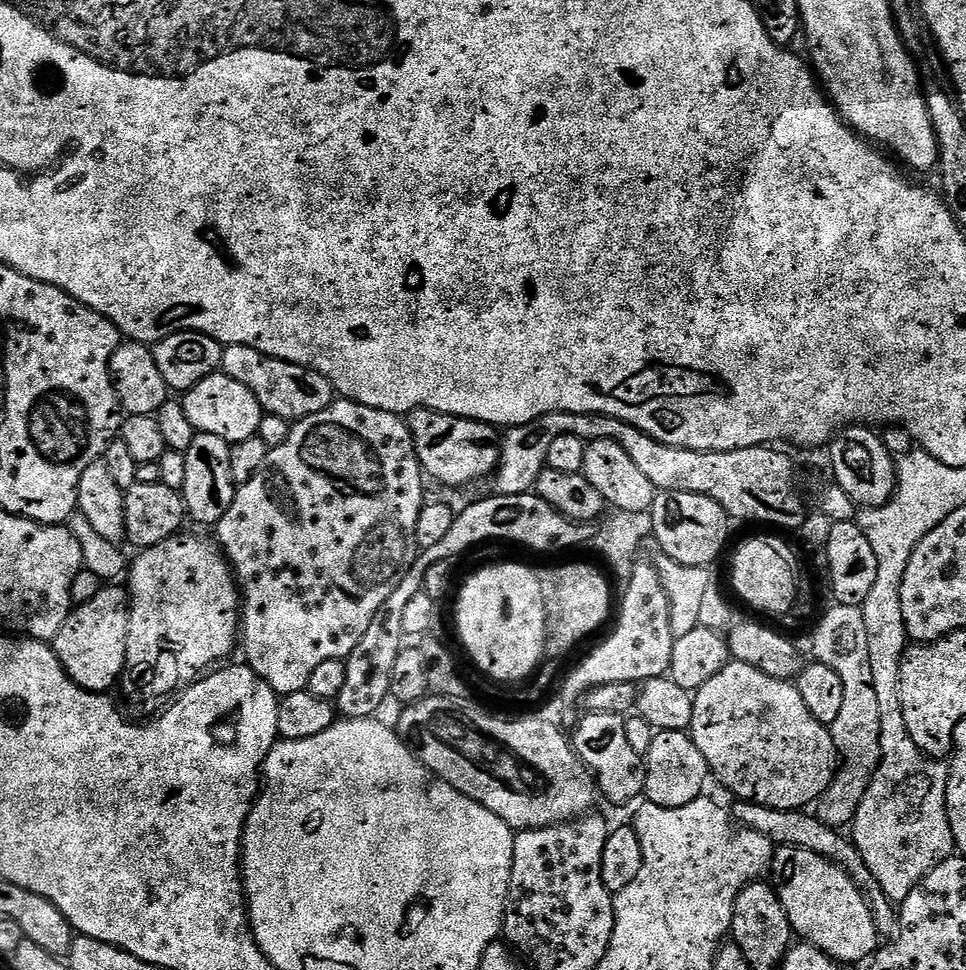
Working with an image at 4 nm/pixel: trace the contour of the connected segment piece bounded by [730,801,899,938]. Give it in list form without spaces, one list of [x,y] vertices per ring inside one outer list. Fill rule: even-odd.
[[[735,801],[733,805],[730,808],[730,815],[737,825],[754,829],[756,832],[770,837],[773,845],[810,850],[811,853],[826,857],[832,863],[839,865],[851,877],[853,882],[859,886],[861,892],[867,898],[868,904],[871,906],[877,933],[884,938],[890,938],[895,935],[899,928],[897,909],[888,899],[878,880],[871,873],[870,868],[866,866],[865,859],[862,858],[860,851],[857,850],[849,837],[846,837],[839,829],[826,826],[813,813],[806,810],[780,811],[748,801]]]

